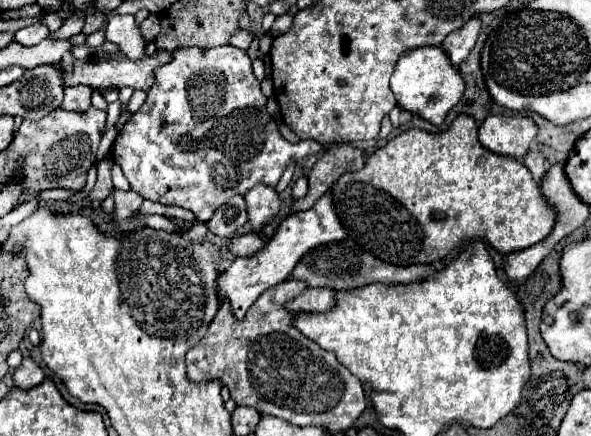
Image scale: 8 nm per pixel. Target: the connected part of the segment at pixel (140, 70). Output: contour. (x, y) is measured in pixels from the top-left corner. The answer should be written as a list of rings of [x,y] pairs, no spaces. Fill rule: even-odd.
[[[156,50],[152,56],[144,54],[140,60],[128,60],[124,52],[114,52],[114,54],[108,54],[108,58],[92,56],[88,60],[74,60],[74,68],[70,72],[64,70],[62,62],[56,62],[54,68],[60,70],[64,86],[86,84],[86,86],[92,86],[92,88],[98,88],[98,90],[130,86],[134,90],[150,90],[150,86],[154,82],[154,68],[160,66],[160,64],[166,64],[170,60],[172,60],[172,52],[166,52],[166,50]]]

